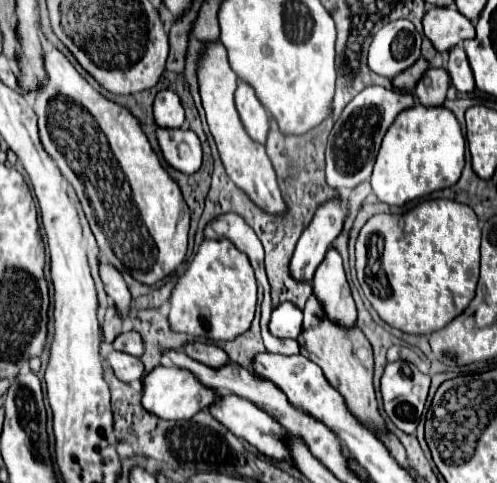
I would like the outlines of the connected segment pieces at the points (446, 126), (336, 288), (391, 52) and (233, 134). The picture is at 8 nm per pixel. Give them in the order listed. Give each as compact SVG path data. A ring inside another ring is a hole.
M414 105L402 111L402 115L398 115L398 119L392 123L390 131L384 135L370 179L372 189L376 197L388 205L404 205L416 197L446 189L460 179L464 153L466 141L450 109Z
M328 249L324 261L318 265L312 279L312 293L322 305L326 319L346 329L356 327L358 311L338 251Z
M398 19L388 23L372 39L368 67L378 75L396 77L418 61L420 41L422 39L410 21Z
M222 41L204 43L202 57L198 61L198 85L200 85L200 97L202 97L202 105L206 111L208 127L210 127L210 133L214 135L224 169L230 175L230 179L240 189L244 189L258 207L262 207L268 213L284 213L286 205L282 201L282 195L280 195L280 189L276 183L276 175L274 175L272 163L266 155L266 149L262 143L250 139L250 135L242 127L240 115L236 111L236 105L234 105L236 79L238 77L234 75L232 67L228 63L228 53L226 53L226 47L222 45Z

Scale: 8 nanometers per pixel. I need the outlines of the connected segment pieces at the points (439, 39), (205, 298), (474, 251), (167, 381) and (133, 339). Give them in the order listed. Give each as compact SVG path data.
M434 7L424 19L424 33L440 53L450 51L466 39L474 39L474 25L456 7Z
M204 239L198 247L198 253L186 273L178 277L172 295L170 295L170 313L168 323L174 333L190 335L194 341L216 343L216 341L234 341L238 335L250 329L256 309L256 279L254 269L246 257L246 253L238 251L230 239Z
M430 199L402 215L380 213L364 223L356 241L358 283L382 321L404 333L430 335L446 327L474 299L480 271L480 243L476 213L458 201Z
M158 365L154 367L146 377L144 377L144 397L142 397L142 405L146 407L146 411L162 417L162 419L190 419L194 417L198 411L210 409L216 401L220 399L220 393L210 389L210 387L202 387L202 383L186 369L180 369L176 365L166 367L166 365Z
M128 331L128 333L118 335L112 345L114 345L114 349L124 351L124 353L134 355L134 357L140 357L144 353L144 343L136 331Z

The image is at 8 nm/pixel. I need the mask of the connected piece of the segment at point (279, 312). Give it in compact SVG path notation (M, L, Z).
M282 303L272 311L270 319L270 333L282 339L298 339L302 333L302 311L294 307L294 303Z

